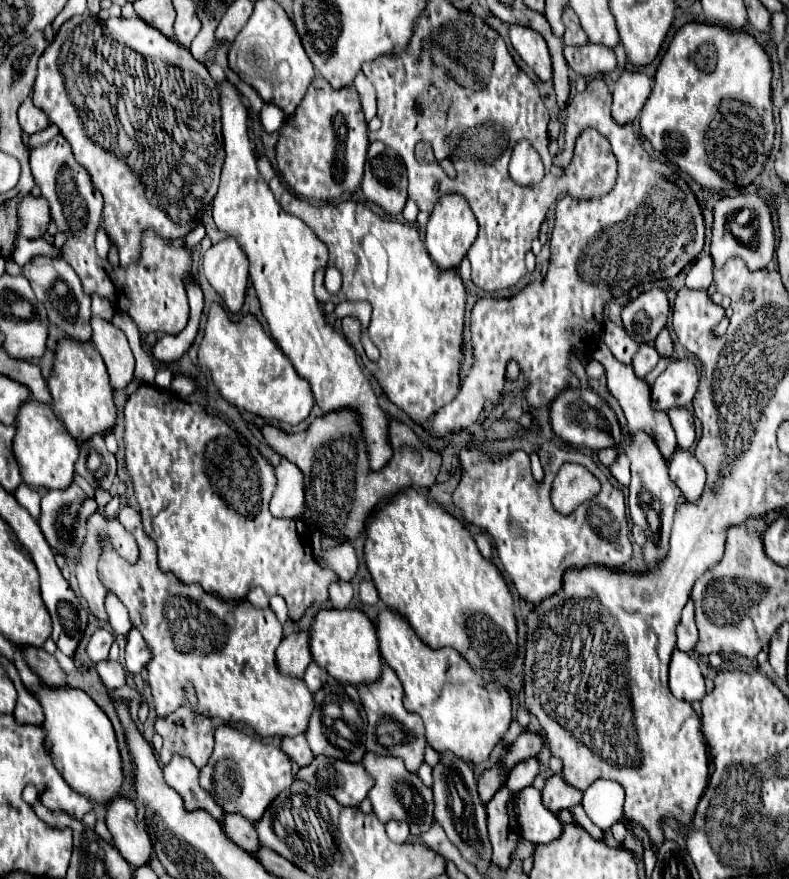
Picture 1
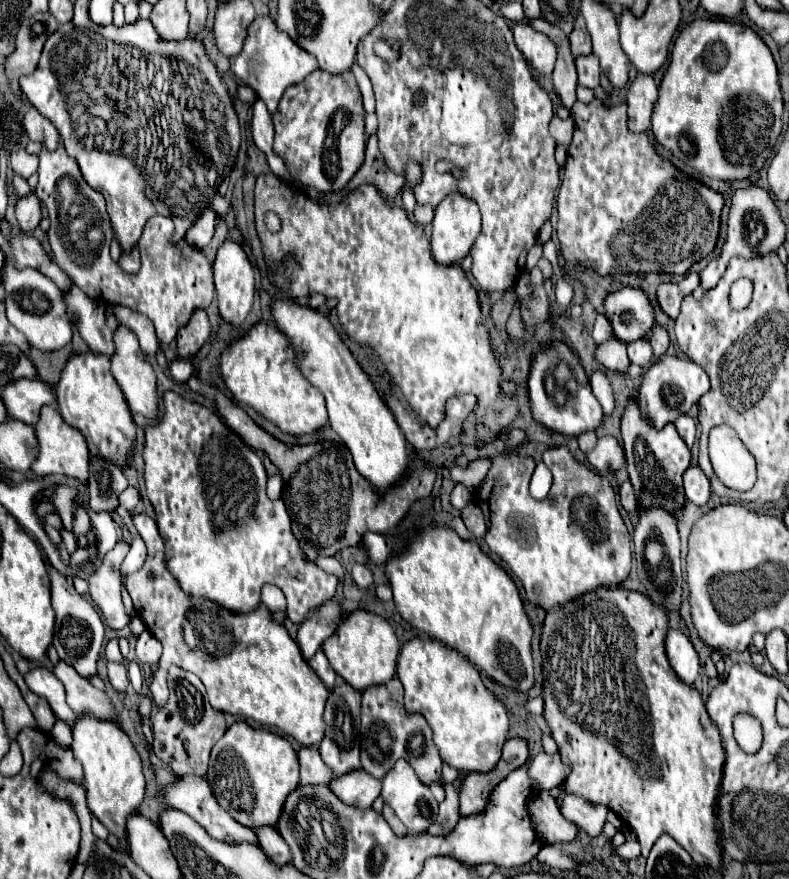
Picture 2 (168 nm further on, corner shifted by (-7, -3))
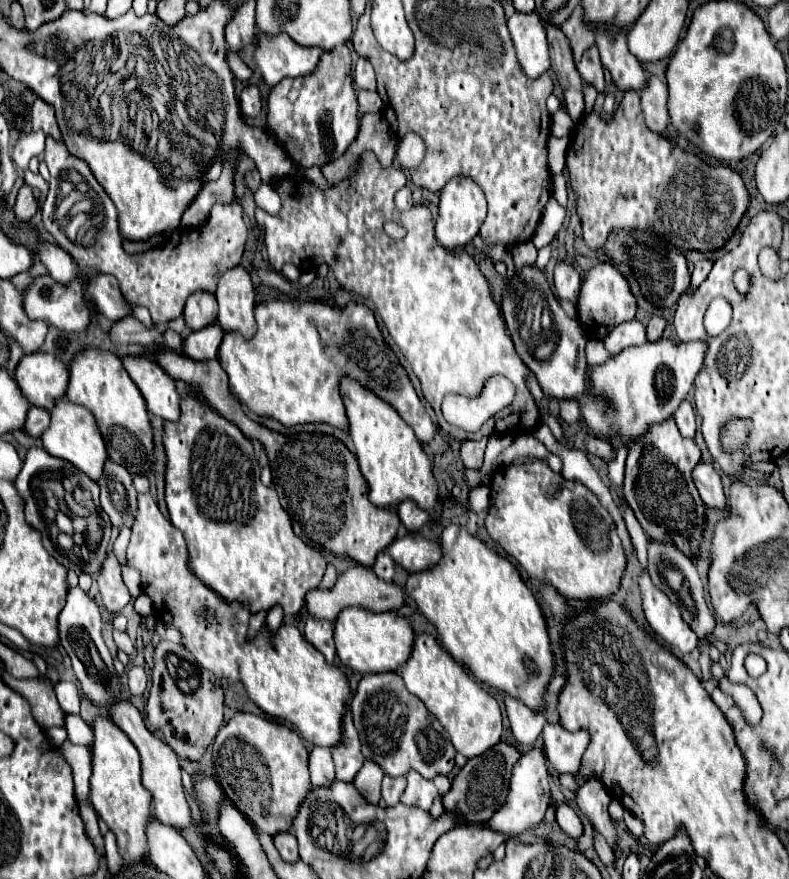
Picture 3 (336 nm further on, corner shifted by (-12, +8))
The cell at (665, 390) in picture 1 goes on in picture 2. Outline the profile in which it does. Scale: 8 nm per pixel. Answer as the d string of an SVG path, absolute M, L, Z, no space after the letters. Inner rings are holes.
M665 356L645 372L643 384L639 386L639 406L655 428L663 428L681 414L687 414L705 392L709 392L709 378L699 364L677 356Z

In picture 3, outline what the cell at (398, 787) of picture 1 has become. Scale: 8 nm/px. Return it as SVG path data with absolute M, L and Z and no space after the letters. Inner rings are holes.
M410 771L406 775L406 781L408 781L408 785L406 785L400 801L404 805L416 805L416 807L428 811L430 805L432 805L432 801L438 797L438 789L434 787L434 783L428 781L428 779L424 779L416 771Z

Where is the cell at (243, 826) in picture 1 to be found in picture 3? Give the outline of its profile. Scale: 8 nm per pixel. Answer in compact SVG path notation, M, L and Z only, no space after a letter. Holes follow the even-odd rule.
M292 833L274 835L274 845L284 861L294 863L298 859L298 845L296 845L296 837Z

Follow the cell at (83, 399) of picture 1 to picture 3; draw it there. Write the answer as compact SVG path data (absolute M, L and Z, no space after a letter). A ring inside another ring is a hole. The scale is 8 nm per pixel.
M100 349L80 351L70 365L70 383L66 397L68 401L82 405L94 413L108 455L114 463L124 465L130 475L148 475L152 471L156 457L148 409L144 405L144 397L140 397L140 389L132 385L132 379L128 377L118 355Z

